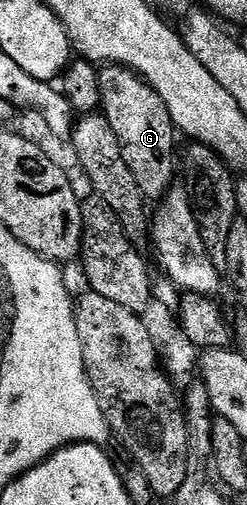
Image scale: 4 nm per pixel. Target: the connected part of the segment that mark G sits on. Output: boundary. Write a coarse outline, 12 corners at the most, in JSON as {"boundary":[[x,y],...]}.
{"boundary":[[128,66],[99,69],[100,113],[147,200],[176,178],[176,127]]}

